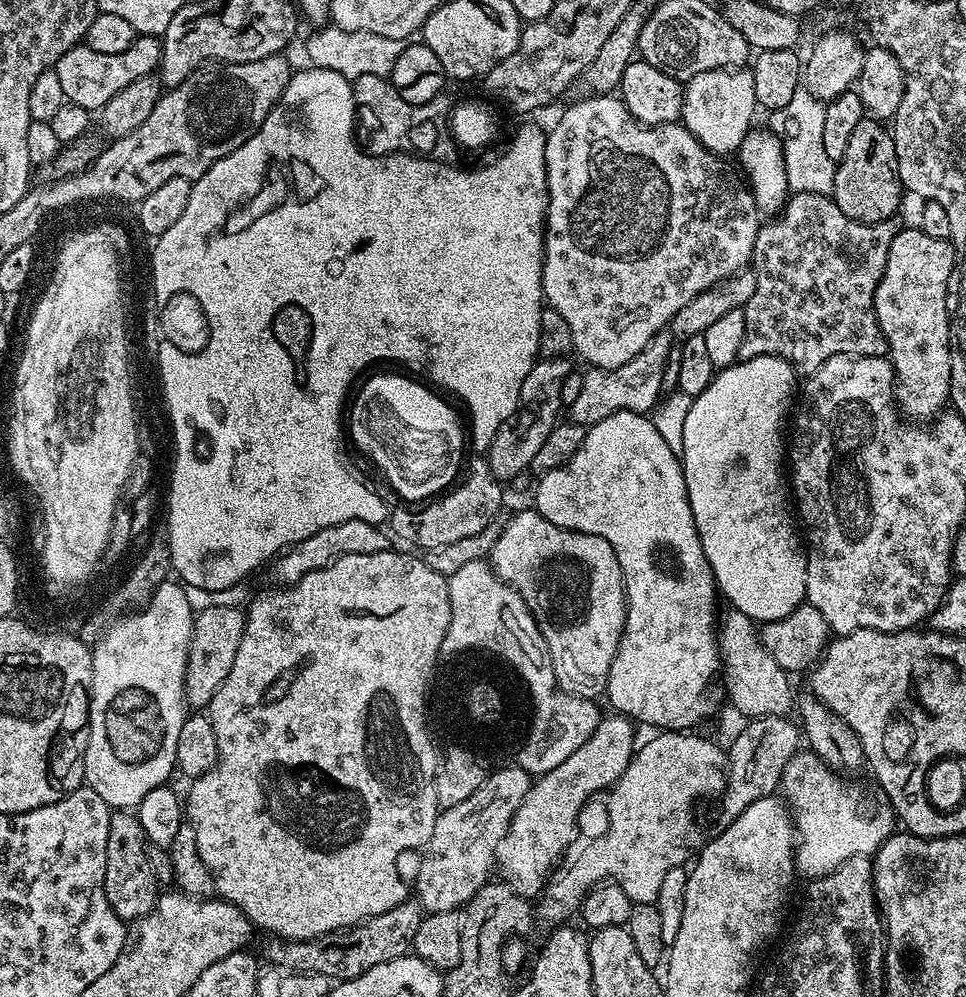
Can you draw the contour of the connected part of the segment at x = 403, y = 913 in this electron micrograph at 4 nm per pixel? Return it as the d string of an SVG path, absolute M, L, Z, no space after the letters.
M405 902L394 906L394 910L386 910L386 914L371 916L362 924L331 932L318 940L285 940L268 938L264 944L264 960L288 968L292 972L320 972L333 981L353 980L358 978L370 966L378 966L390 962L399 956L409 955L412 939L422 919L419 903Z

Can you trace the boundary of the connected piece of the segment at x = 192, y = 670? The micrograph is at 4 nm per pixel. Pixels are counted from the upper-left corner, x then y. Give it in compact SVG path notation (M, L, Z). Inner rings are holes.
M210 606L195 613L184 679L184 696L193 709L207 709L218 686L226 682L226 674L230 674L230 666L234 666L234 654L238 654L238 646L242 642L245 619L243 607Z

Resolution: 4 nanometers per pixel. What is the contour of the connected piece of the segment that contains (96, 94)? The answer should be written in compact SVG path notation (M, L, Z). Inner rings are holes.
M137 35L130 50L122 50L122 54L98 54L98 50L90 50L83 42L75 44L60 61L54 71L62 82L62 94L69 104L77 104L89 110L103 108L118 90L126 90L130 82L138 82L143 76L151 77L160 67L161 41L154 36Z

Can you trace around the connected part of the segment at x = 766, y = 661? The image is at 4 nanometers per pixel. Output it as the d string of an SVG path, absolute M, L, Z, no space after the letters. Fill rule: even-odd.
M735 610L723 613L718 624L722 683L727 703L733 704L744 718L757 716L788 716L794 708L794 687L789 673L784 671L768 651L760 645L757 625L747 616Z

